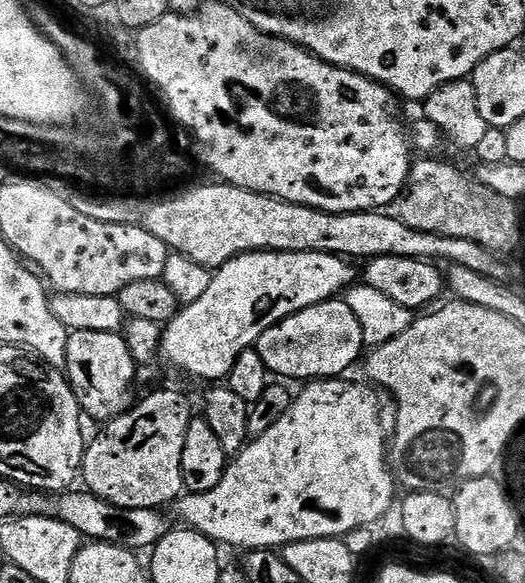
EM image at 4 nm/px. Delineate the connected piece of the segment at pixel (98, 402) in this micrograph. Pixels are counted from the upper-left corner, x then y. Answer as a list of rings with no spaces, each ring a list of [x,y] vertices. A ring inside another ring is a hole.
[[[78,330],[68,335],[68,364],[66,376],[81,410],[99,423],[107,423],[121,413],[127,413],[134,404],[132,384],[136,381],[138,366],[130,355],[123,336],[119,332],[103,333],[94,330]]]

